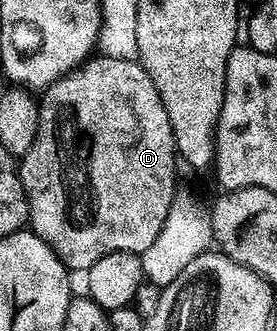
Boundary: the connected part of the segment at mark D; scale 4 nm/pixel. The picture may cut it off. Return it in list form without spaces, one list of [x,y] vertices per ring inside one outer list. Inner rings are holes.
[[[91,56],[82,65],[76,67],[71,74],[64,75],[63,78],[46,87],[41,95],[38,111],[40,112],[40,124],[36,128],[36,140],[32,140],[32,148],[28,148],[28,152],[21,155],[22,167],[17,167],[16,170],[16,173],[22,177],[24,192],[28,196],[29,229],[33,230],[36,236],[40,236],[40,240],[44,240],[44,244],[48,244],[52,252],[56,252],[58,259],[71,272],[77,272],[77,270],[85,272],[92,264],[96,264],[96,260],[112,252],[132,252],[140,256],[144,248],[152,248],[152,240],[160,236],[160,228],[164,228],[164,220],[176,197],[176,191],[174,191],[176,151],[172,124],[168,120],[168,112],[164,112],[164,100],[160,100],[160,92],[156,84],[152,84],[152,76],[148,76],[141,62]]]

